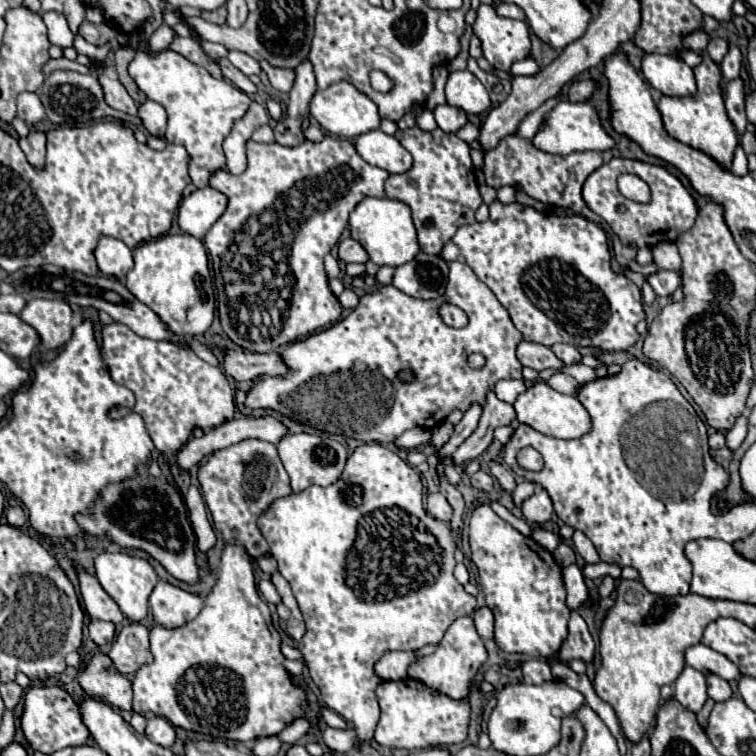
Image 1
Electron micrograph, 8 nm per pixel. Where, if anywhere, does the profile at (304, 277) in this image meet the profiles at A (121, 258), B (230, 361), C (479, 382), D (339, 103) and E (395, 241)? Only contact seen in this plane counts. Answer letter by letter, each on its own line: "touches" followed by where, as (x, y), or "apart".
A: apart
B: touches (260, 352)
C: touches (313, 332)
D: touches (341, 136)
E: touches (357, 204)

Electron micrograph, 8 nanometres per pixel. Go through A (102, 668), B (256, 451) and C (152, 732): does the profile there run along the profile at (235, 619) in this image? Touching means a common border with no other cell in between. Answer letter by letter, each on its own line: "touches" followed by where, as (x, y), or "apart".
A: touches (132, 693)
B: touches (243, 549)
C: touches (165, 719)

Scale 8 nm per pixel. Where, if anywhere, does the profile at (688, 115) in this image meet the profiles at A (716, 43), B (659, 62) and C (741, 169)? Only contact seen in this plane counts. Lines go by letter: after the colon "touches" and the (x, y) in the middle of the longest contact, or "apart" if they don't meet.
A: touches (709, 55)
B: touches (688, 95)
C: touches (733, 155)

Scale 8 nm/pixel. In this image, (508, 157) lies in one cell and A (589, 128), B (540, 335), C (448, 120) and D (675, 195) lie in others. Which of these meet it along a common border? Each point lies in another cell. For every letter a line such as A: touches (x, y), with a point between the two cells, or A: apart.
A: touches (563, 154)
B: touches (594, 222)
C: apart
D: touches (600, 215)

